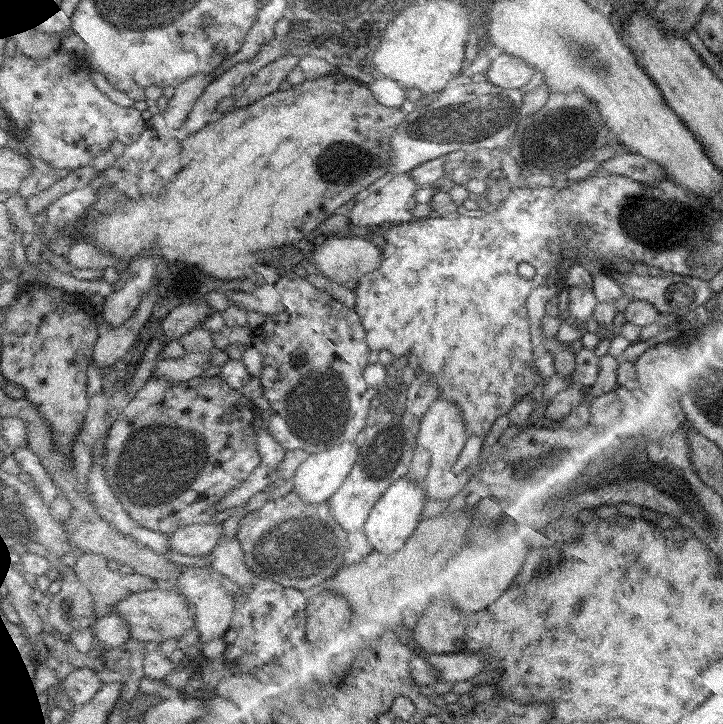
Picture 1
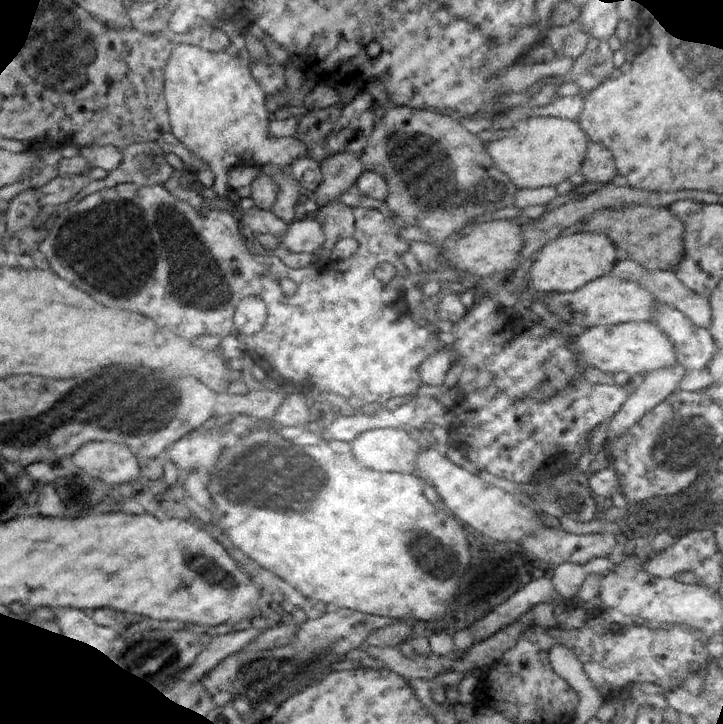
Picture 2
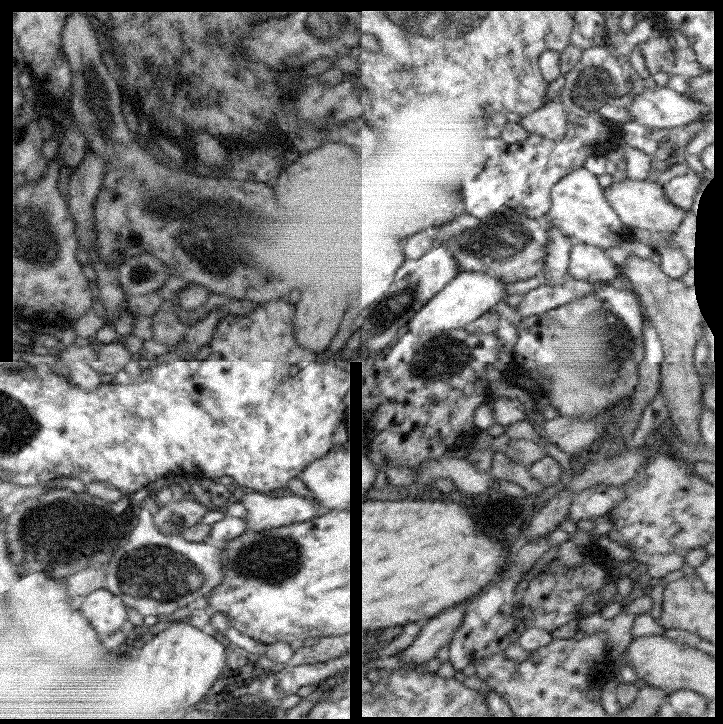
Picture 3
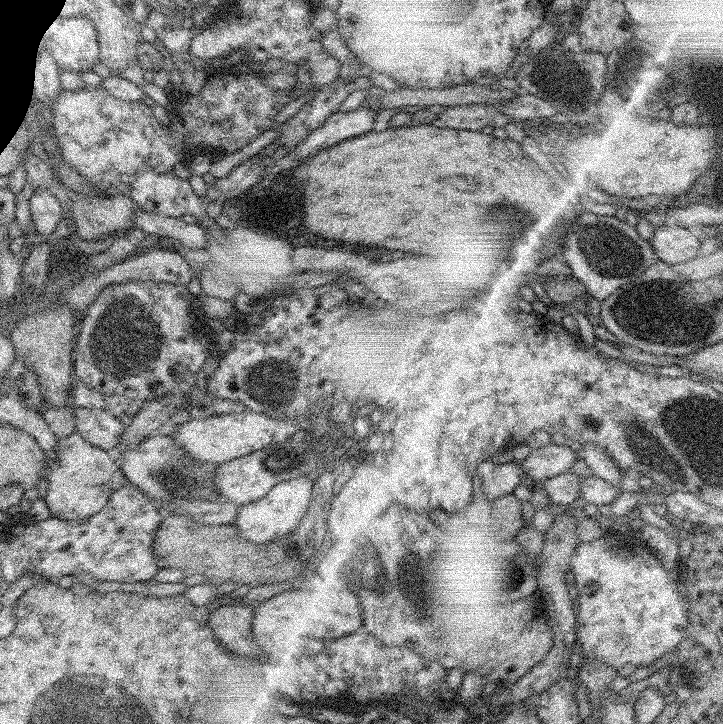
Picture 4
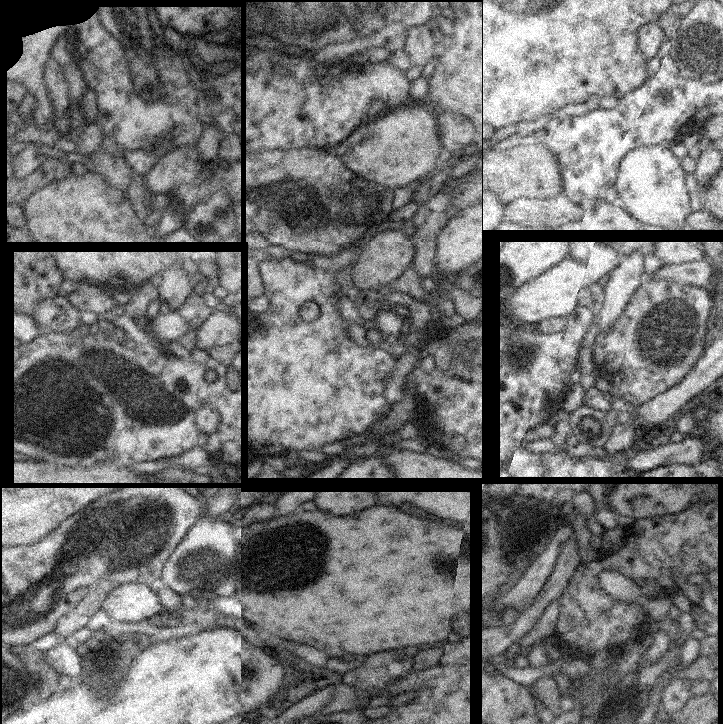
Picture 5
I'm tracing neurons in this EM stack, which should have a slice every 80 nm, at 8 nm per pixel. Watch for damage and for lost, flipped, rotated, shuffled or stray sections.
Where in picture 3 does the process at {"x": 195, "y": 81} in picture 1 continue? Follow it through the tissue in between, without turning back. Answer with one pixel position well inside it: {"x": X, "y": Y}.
{"x": 439, "y": 631}

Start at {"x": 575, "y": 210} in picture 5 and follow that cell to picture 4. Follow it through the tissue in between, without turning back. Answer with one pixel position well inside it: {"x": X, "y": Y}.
{"x": 219, "y": 511}

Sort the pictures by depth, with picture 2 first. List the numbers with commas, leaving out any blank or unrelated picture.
2, 5, 4, 3, 1

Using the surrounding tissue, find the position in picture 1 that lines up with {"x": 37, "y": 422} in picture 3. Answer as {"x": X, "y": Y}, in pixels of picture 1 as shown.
{"x": 617, "y": 229}

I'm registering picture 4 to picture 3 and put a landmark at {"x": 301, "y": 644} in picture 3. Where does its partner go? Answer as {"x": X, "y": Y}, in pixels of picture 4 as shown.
{"x": 494, "y": 132}

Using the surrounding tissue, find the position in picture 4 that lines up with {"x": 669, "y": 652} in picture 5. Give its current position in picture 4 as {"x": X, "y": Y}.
{"x": 188, "y": 39}

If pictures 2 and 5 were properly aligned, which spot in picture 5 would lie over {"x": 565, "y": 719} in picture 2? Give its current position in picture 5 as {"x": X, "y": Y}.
{"x": 640, "y": 639}

